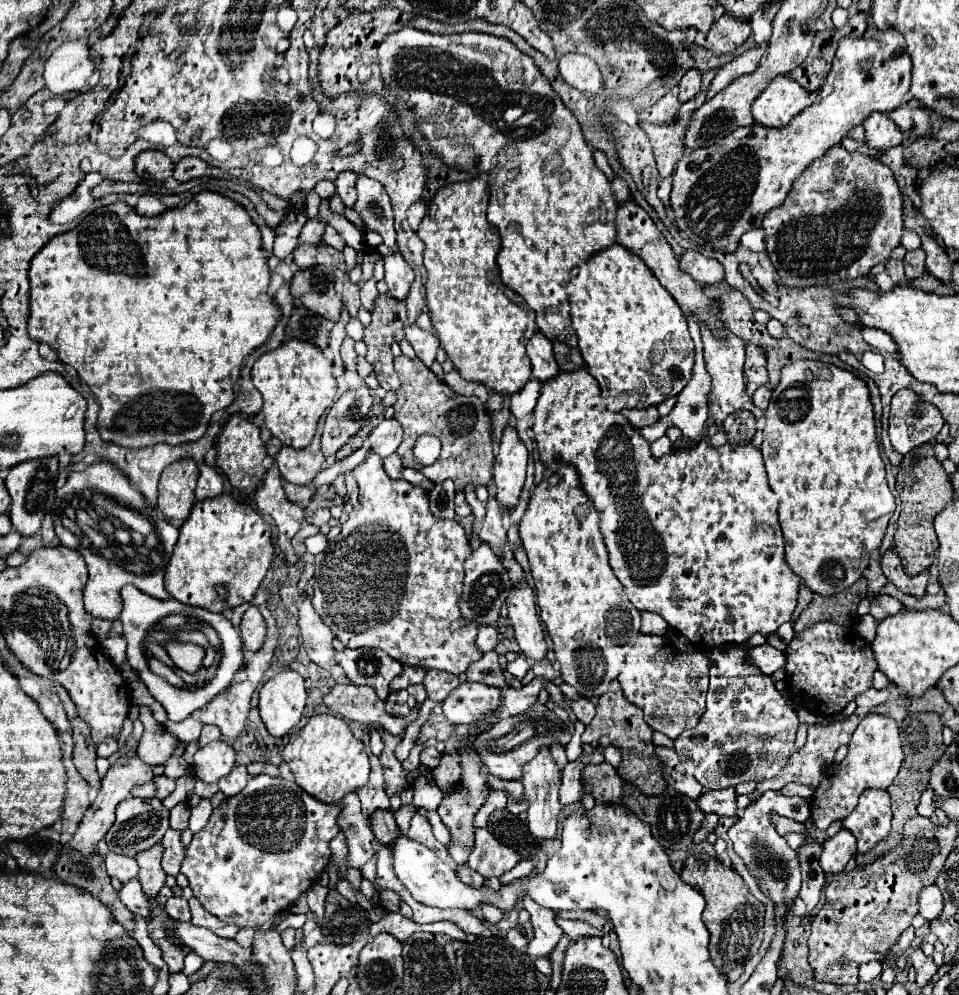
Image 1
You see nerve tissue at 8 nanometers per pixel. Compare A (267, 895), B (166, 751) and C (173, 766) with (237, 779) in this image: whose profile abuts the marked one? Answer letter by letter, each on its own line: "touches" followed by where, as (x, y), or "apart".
A: touches (240, 791)
B: apart
C: apart

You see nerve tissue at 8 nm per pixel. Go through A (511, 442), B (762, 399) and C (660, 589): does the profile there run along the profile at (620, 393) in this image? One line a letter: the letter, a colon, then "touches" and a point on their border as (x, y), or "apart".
A: apart
B: apart
C: touches (600, 391)

